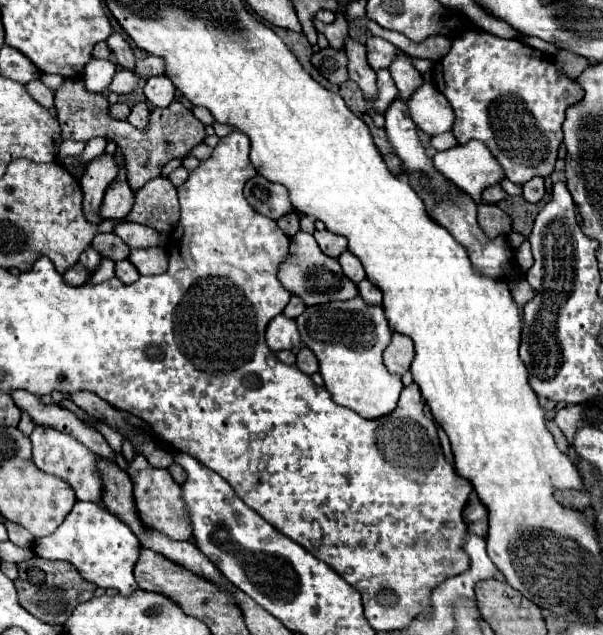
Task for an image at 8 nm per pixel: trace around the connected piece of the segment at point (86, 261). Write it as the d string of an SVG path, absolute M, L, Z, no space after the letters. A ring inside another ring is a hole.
M87 248L81 256L79 256L79 264L87 270L87 272L95 272L95 268L99 266L101 262L101 256L93 250L93 248Z

